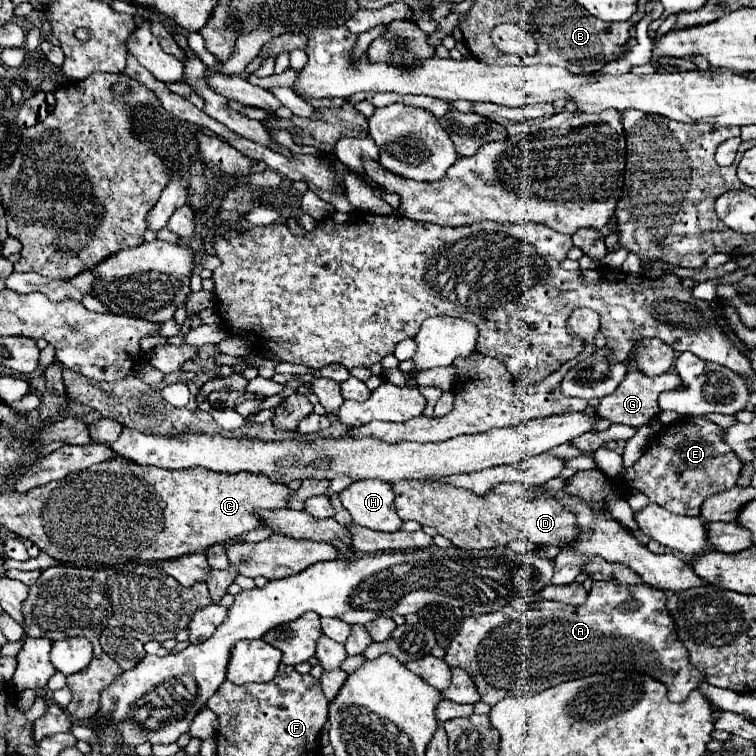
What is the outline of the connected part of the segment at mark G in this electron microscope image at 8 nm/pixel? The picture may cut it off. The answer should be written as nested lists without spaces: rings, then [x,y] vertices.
[[[630,369],[624,377],[624,381],[618,385],[618,389],[612,395],[606,395],[600,399],[600,405],[596,409],[596,415],[602,419],[608,419],[610,423],[620,423],[620,425],[630,425],[630,427],[642,427],[648,423],[652,417],[660,413],[658,407],[658,395],[664,391],[674,391],[680,389],[680,377],[672,373],[664,373],[660,377],[644,377],[638,369]]]

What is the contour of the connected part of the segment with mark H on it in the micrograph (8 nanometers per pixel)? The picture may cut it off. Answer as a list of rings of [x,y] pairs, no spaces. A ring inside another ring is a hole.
[[[356,481],[340,493],[340,499],[356,525],[388,533],[402,529],[404,521],[394,509],[394,491],[386,481]]]

